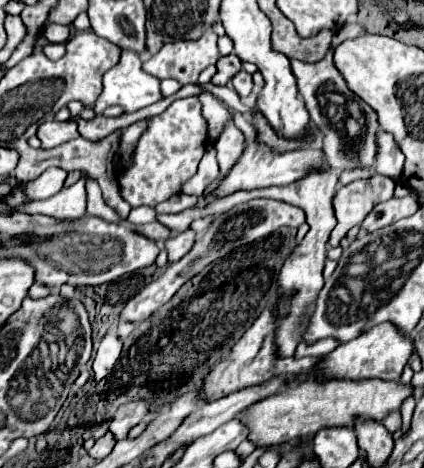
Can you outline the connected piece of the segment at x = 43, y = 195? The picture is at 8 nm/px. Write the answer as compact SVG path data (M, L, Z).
M46 169L38 179L30 183L20 183L20 189L26 191L28 199L48 199L56 195L66 179L64 169Z

